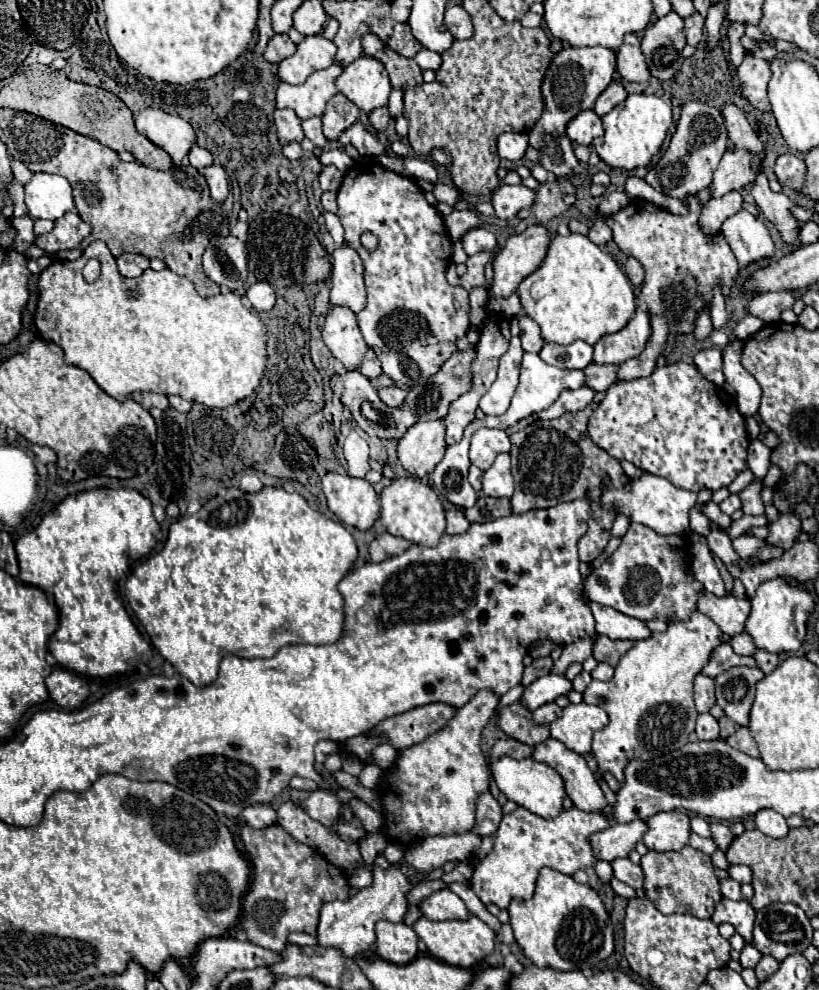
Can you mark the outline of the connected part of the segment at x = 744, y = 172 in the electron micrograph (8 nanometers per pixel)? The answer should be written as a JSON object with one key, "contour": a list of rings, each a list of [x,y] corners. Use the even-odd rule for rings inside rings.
{"contour":[[[728,148],[714,172],[710,184],[710,198],[720,198],[732,190],[740,190],[748,186],[756,176],[756,172],[750,168],[752,158],[754,156],[746,150]]]}

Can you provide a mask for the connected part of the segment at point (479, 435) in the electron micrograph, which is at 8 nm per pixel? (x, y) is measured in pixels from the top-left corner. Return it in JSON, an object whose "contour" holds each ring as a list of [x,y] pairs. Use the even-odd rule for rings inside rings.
{"contour":[[[480,428],[472,436],[470,444],[470,462],[480,470],[488,470],[494,458],[502,452],[510,452],[510,438],[504,430]]]}

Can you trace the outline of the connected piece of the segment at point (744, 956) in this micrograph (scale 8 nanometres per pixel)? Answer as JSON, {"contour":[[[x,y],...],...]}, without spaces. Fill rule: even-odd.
{"contour":[[[746,944],[746,946],[742,948],[742,952],[740,952],[740,964],[742,964],[744,968],[754,968],[760,958],[762,958],[762,954],[760,954],[752,944]]]}

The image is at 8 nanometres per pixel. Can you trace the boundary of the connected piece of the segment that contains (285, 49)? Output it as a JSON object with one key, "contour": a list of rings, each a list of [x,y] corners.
{"contour":[[[274,34],[264,50],[264,58],[272,64],[278,64],[284,58],[292,56],[294,52],[296,52],[296,44],[288,38],[288,34]]]}

